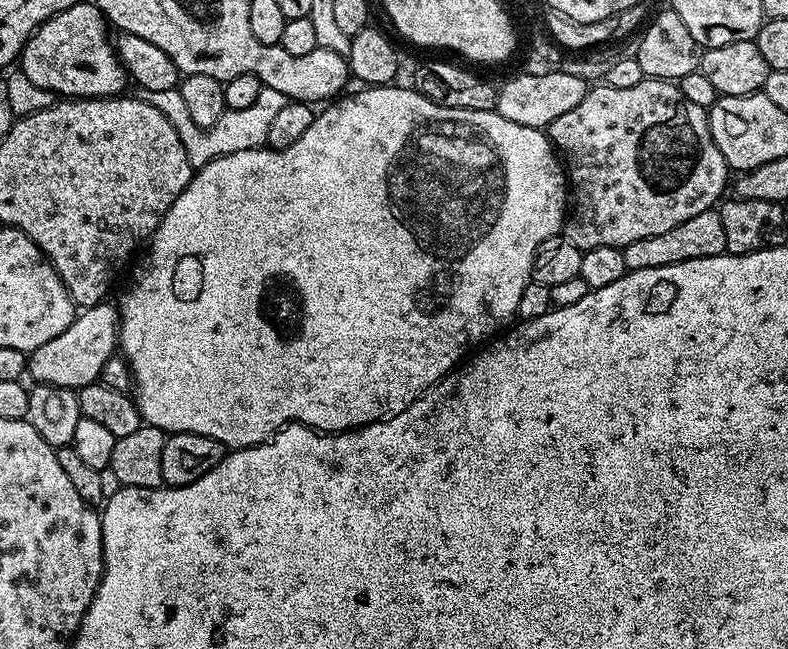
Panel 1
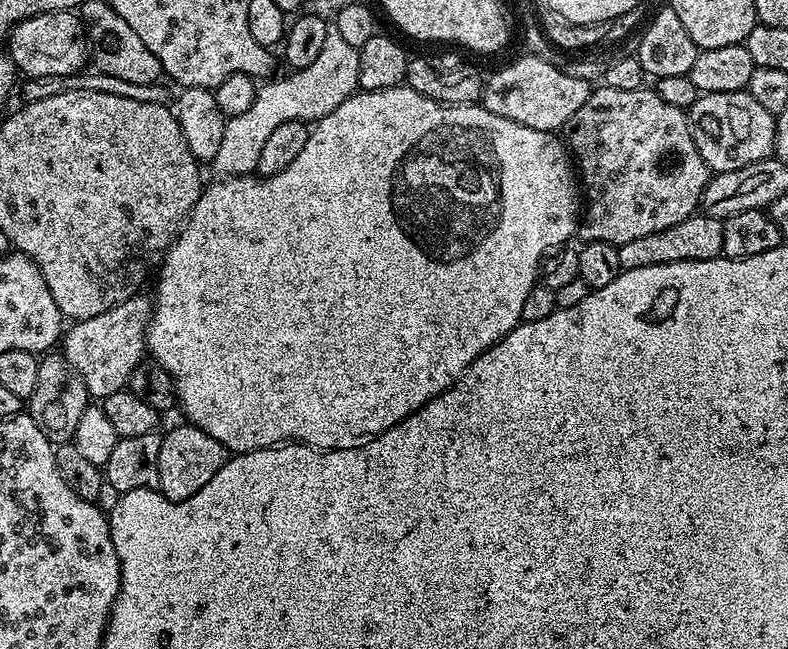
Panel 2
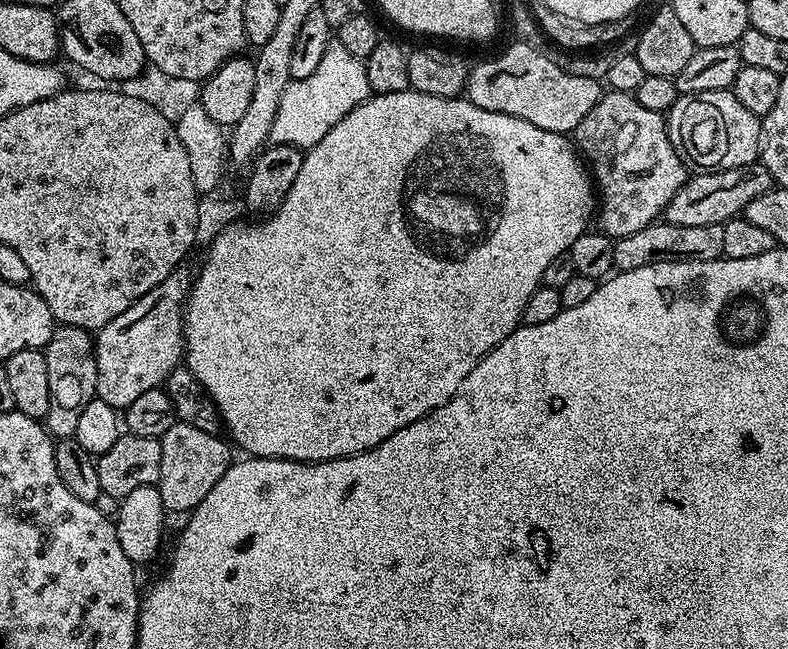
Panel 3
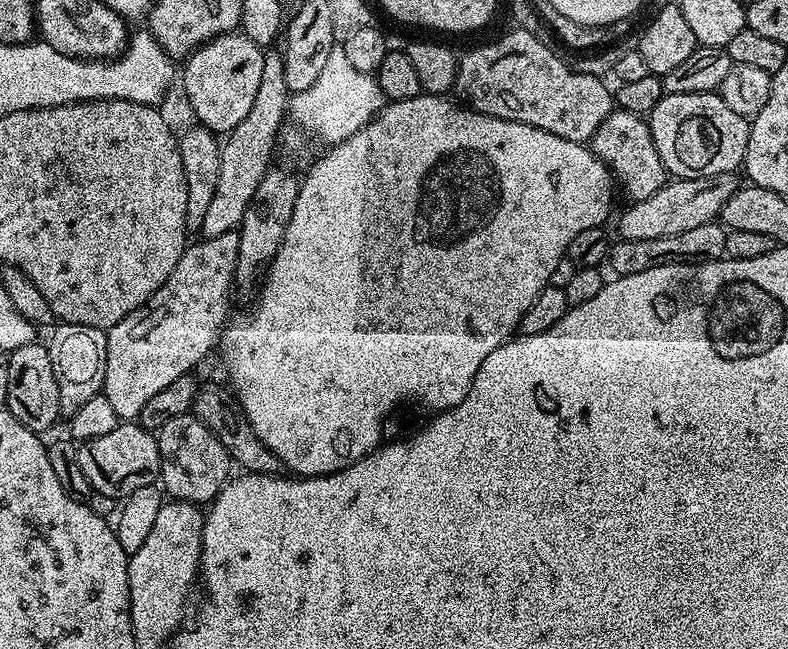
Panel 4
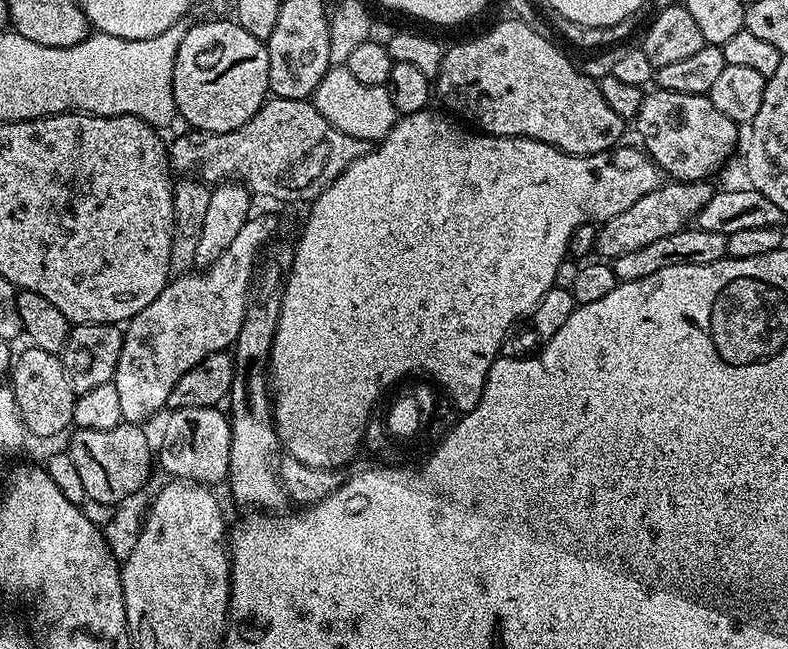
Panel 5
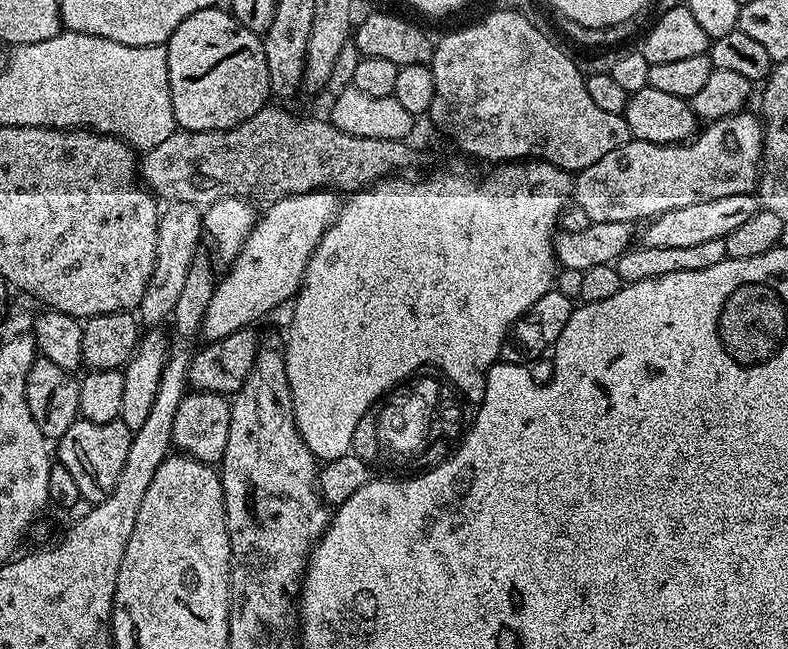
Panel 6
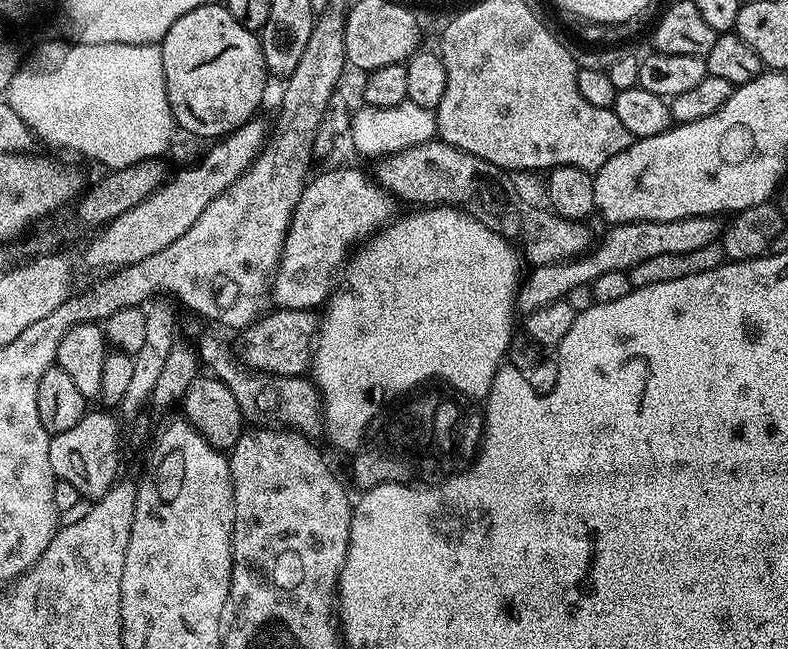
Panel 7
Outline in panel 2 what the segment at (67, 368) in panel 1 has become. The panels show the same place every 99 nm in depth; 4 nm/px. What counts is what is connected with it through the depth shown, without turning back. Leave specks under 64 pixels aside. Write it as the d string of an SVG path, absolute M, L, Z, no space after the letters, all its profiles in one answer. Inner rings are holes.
M144 294L131 296L126 302L106 310L106 314L98 314L95 318L75 321L72 329L65 331L62 336L62 355L68 361L68 365L79 374L82 382L86 382L89 397L103 398L123 392L127 389L128 380L134 374L134 370L141 367L146 356L146 337L148 334L148 320L152 316L152 300L144 297Z

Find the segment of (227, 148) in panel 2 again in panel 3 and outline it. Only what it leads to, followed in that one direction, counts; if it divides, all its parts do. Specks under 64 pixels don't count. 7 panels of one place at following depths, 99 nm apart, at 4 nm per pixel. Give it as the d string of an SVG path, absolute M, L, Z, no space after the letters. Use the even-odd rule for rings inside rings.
M339 42L328 44L314 74L301 80L292 79L286 86L282 102L278 102L278 114L274 114L274 126L270 126L268 144L289 144L301 150L314 147L354 110L354 106L367 100L371 92L364 61L350 54Z

